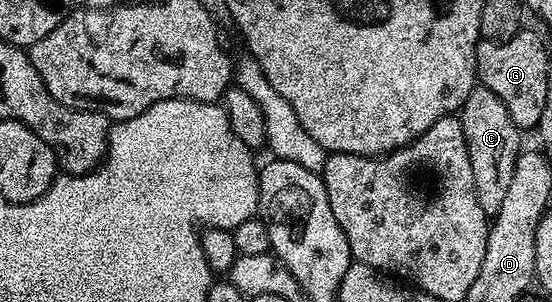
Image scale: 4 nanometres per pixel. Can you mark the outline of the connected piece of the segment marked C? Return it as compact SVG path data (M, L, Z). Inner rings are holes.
M481 84L475 85L474 91L462 105L460 117L464 128L464 140L468 144L468 160L472 164L476 200L480 200L480 208L484 208L488 216L493 216L500 212L500 204L504 204L504 196L512 185L512 172L516 172L516 160L524 146L523 135L518 125L512 120L512 116L508 116L508 108L504 108L500 96L496 96L496 92L492 92L487 86Z

